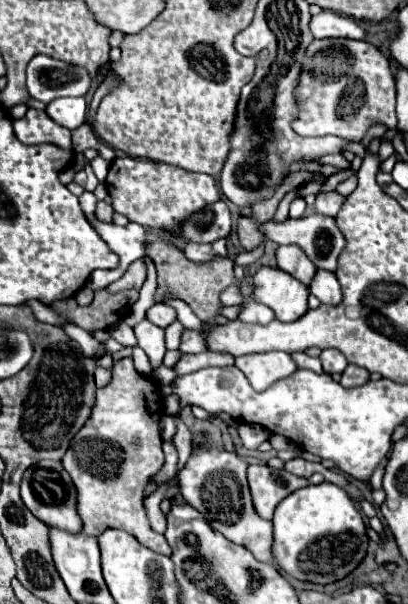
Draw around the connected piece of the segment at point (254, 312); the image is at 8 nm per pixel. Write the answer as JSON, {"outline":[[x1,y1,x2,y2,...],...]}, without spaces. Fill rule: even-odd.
{"outline":[[253,297,247,299,243,303,243,309,239,313,239,319,241,321,247,321,247,323,261,323,261,325,267,325,275,319,275,315,271,313,271,309,267,305,261,305,257,303]]}

